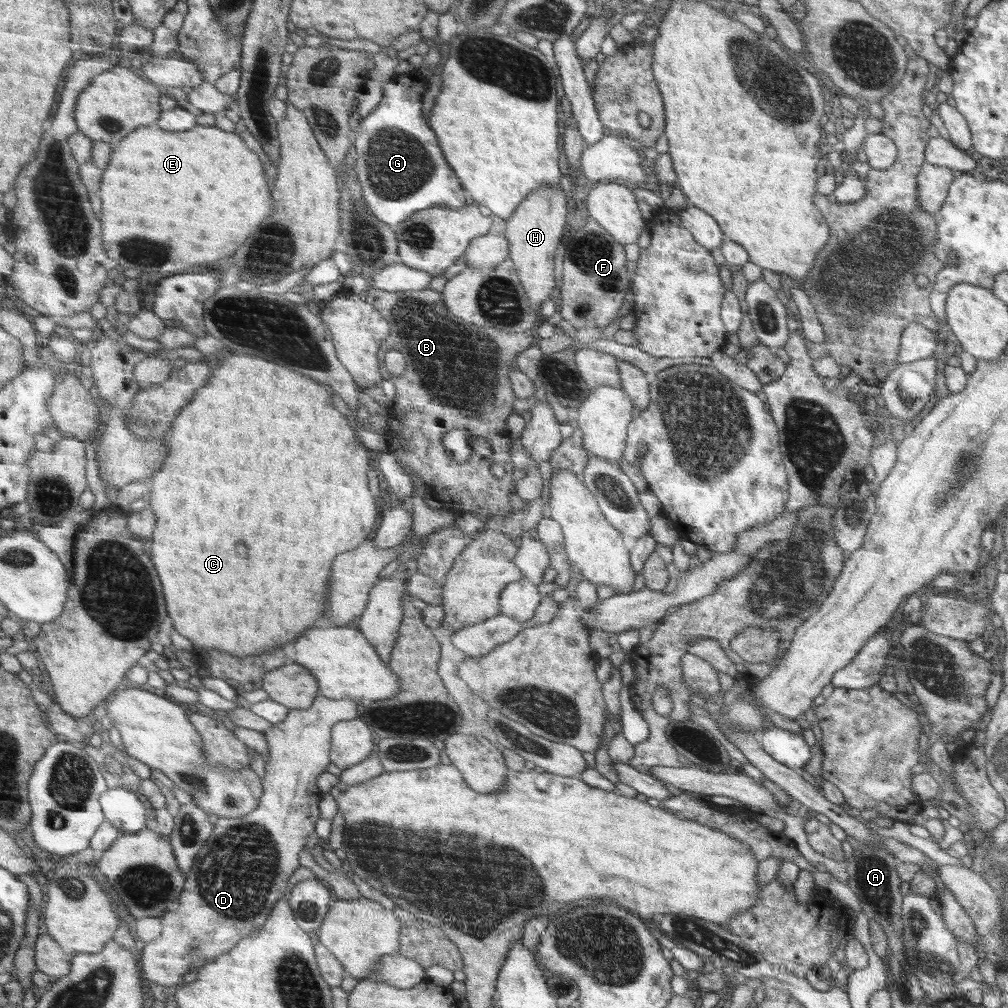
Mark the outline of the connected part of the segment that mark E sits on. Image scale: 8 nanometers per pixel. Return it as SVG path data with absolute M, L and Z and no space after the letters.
M158 126L142 127L129 134L120 144L115 147L110 164L105 170L104 184L102 184L102 200L104 200L104 212L102 212L102 222L104 222L104 242L110 258L118 261L120 269L134 268L144 274L163 274L164 278L175 274L190 272L192 268L198 268L202 264L214 264L216 260L232 256L240 244L258 230L258 224L272 214L274 204L270 202L270 192L264 182L264 170L260 164L260 158L256 153L250 152L242 138L230 131L222 130L214 126L198 126L190 131L172 132L163 130Z

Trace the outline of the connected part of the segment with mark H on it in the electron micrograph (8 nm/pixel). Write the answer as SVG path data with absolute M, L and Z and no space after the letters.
M542 186L542 188L537 188L525 198L512 217L499 224L503 237L507 238L509 242L509 257L514 259L515 265L519 270L519 278L525 287L526 296L529 298L530 306L533 311L539 312L538 318L542 318L540 304L550 299L548 296L556 286L556 280L554 280L554 252L556 252L558 244L560 244L560 236L564 234L564 226L566 226L564 218L566 218L566 198L564 198L562 188L560 186L558 188Z

